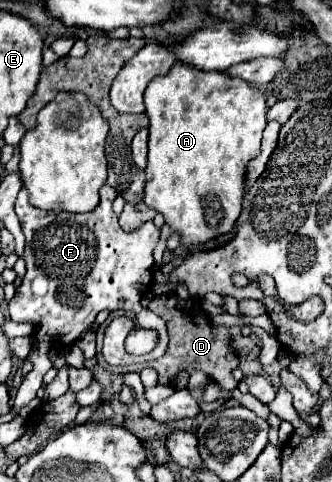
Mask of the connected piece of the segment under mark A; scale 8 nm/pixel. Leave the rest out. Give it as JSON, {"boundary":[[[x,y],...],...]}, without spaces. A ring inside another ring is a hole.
{"boundary":[[[175,63],[167,77],[155,77],[145,91],[145,107],[149,117],[149,163],[143,203],[165,217],[165,223],[181,235],[181,245],[211,241],[231,233],[241,215],[241,199],[245,193],[245,167],[261,153],[261,133],[267,125],[265,95],[247,81],[229,77],[219,71],[199,71],[191,65]]]}

